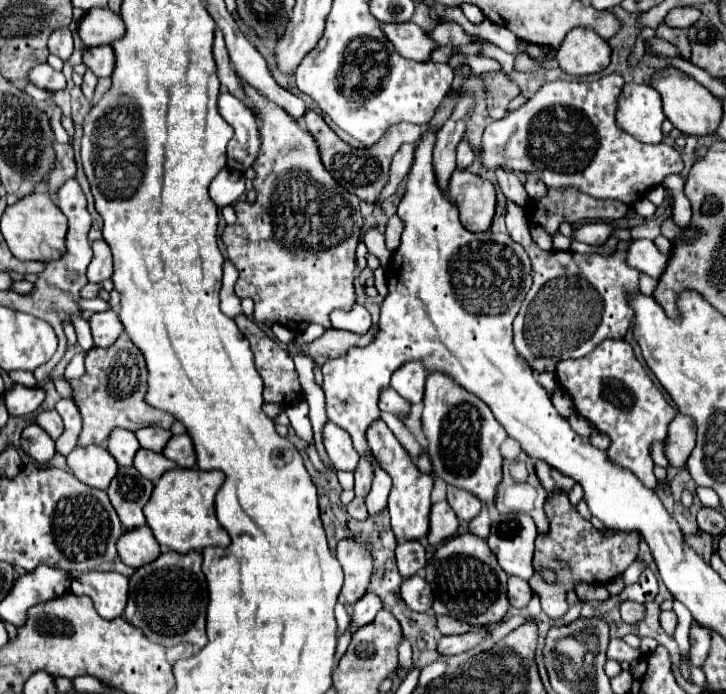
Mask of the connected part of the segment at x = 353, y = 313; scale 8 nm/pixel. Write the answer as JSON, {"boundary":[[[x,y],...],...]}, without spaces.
{"boundary":[[[357,304],[351,310],[333,310],[331,312],[331,328],[349,330],[353,334],[365,334],[371,330],[371,314],[361,304]]]}

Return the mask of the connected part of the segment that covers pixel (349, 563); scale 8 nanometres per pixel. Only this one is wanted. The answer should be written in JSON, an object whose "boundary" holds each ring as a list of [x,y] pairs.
{"boundary":[[[341,540],[335,550],[335,558],[339,560],[345,582],[339,592],[339,602],[343,606],[355,604],[367,592],[371,570],[373,570],[373,556],[369,544],[357,544],[355,540]]]}

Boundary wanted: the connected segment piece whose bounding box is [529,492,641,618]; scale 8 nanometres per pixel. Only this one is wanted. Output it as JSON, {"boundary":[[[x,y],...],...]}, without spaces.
{"boundary":[[[555,492],[545,502],[545,514],[549,518],[549,534],[539,536],[535,540],[535,566],[547,566],[553,568],[559,576],[557,584],[545,584],[539,576],[533,576],[529,580],[531,588],[541,598],[543,612],[549,618],[561,618],[567,612],[567,598],[565,594],[573,588],[573,582],[587,582],[587,584],[605,584],[627,570],[637,558],[639,552],[639,534],[623,534],[613,532],[613,536],[603,536],[589,520],[579,516],[575,506],[571,506],[567,494]]]}

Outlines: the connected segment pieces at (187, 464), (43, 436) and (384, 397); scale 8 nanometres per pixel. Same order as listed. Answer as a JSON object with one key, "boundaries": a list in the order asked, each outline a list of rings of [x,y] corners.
{"boundaries":[[[[179,434],[179,436],[173,436],[167,446],[163,448],[163,456],[177,462],[179,466],[183,468],[193,468],[197,464],[197,456],[195,456],[195,450],[193,450],[193,442],[187,434]]],[[[29,424],[21,434],[21,448],[39,464],[47,464],[55,454],[55,442],[37,424]]],[[[387,386],[383,394],[379,394],[379,410],[387,410],[391,414],[409,414],[409,402]]]]}

